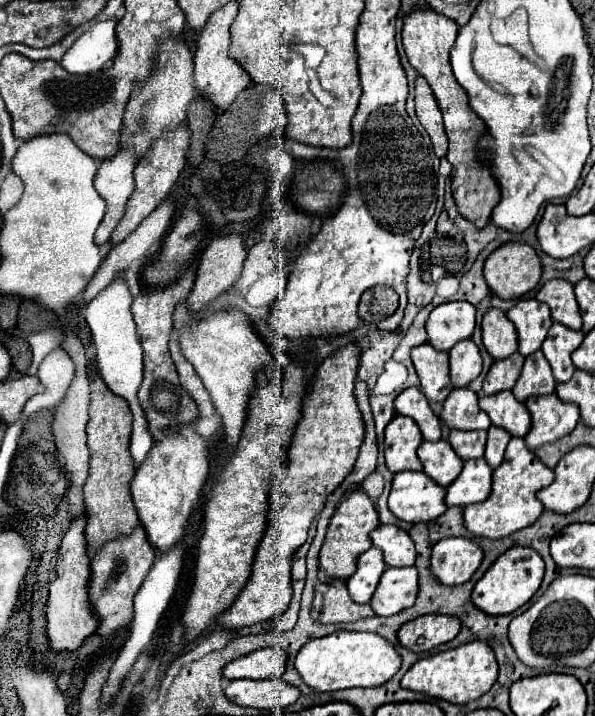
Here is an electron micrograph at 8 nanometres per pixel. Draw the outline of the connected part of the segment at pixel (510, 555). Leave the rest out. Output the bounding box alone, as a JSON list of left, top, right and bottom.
[472,547,544,615]

